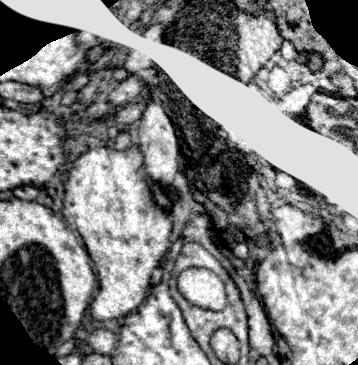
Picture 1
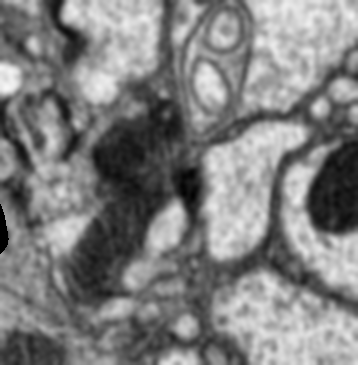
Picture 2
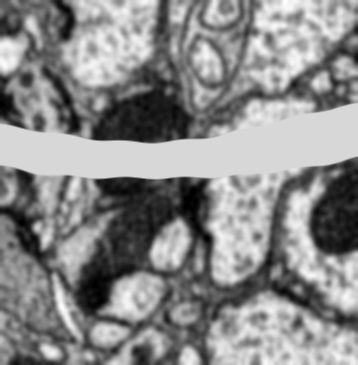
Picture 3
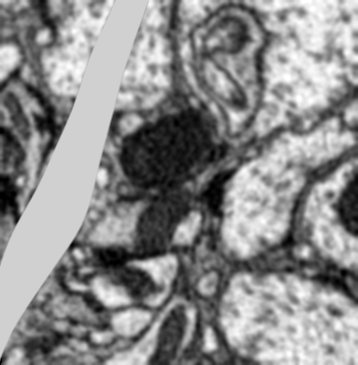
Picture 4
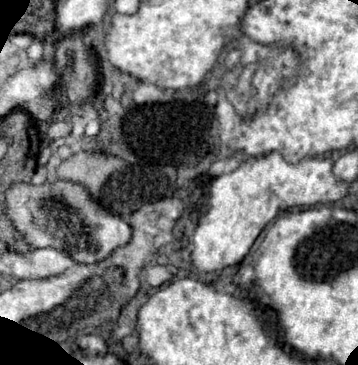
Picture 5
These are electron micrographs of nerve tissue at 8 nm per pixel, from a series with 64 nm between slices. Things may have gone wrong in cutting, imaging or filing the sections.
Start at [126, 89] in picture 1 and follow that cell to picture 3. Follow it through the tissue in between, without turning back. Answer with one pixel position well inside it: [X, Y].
[187, 315]

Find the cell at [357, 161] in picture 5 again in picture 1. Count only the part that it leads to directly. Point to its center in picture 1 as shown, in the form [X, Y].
[100, 340]

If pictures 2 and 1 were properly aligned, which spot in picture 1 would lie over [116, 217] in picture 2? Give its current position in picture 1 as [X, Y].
[199, 129]

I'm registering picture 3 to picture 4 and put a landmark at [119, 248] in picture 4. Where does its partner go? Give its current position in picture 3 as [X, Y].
[87, 259]

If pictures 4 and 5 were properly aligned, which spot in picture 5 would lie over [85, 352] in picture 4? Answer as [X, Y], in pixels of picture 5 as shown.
[4, 278]

